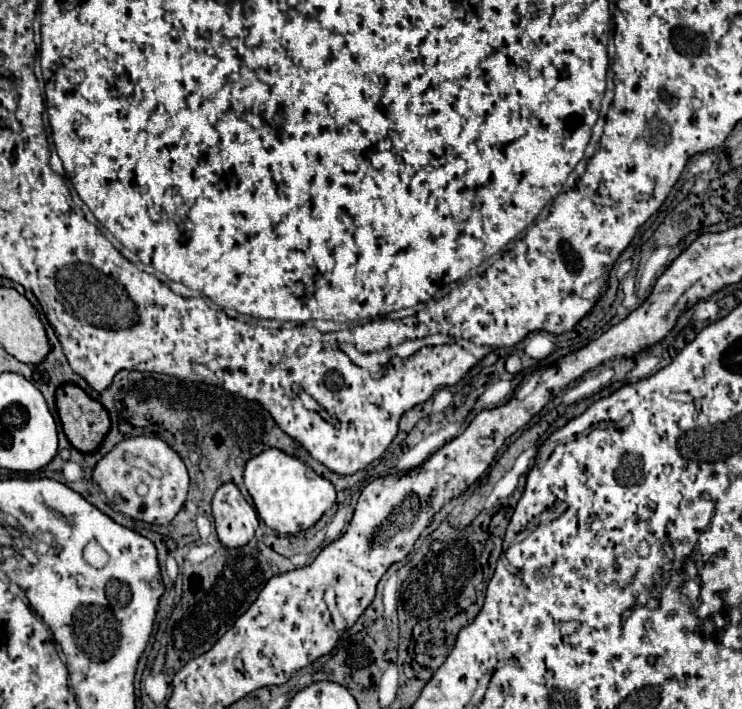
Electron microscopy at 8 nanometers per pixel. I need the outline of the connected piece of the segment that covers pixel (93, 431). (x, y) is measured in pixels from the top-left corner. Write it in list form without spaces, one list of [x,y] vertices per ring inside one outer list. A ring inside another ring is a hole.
[[[66,382],[56,390],[56,408],[70,444],[84,454],[94,452],[110,430],[106,408],[80,386]]]

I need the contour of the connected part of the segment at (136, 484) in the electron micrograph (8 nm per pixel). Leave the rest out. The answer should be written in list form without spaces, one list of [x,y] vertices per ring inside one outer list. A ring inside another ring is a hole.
[[[150,436],[130,437],[116,444],[96,462],[92,478],[106,494],[110,506],[116,512],[148,524],[168,524],[180,512],[180,508],[183,508],[188,492],[188,472],[182,458],[164,440]],[[144,460],[150,466],[158,468],[158,478],[144,472]],[[140,484],[148,486],[146,494]],[[144,510],[148,510],[148,514],[144,514]]]

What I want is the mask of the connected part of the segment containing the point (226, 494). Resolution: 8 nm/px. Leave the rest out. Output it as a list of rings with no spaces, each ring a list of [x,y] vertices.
[[[228,482],[220,486],[212,498],[212,516],[218,532],[218,540],[228,548],[246,546],[259,526],[254,507],[240,494],[240,490]]]

